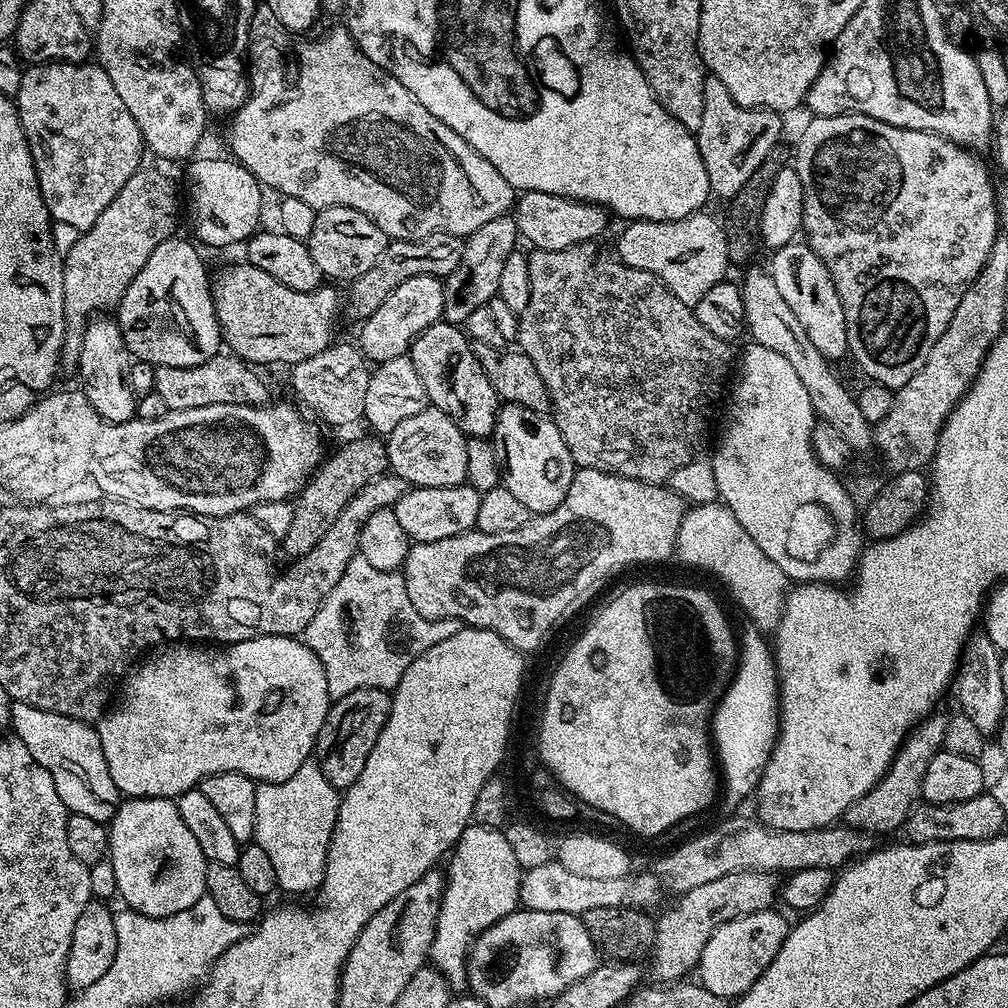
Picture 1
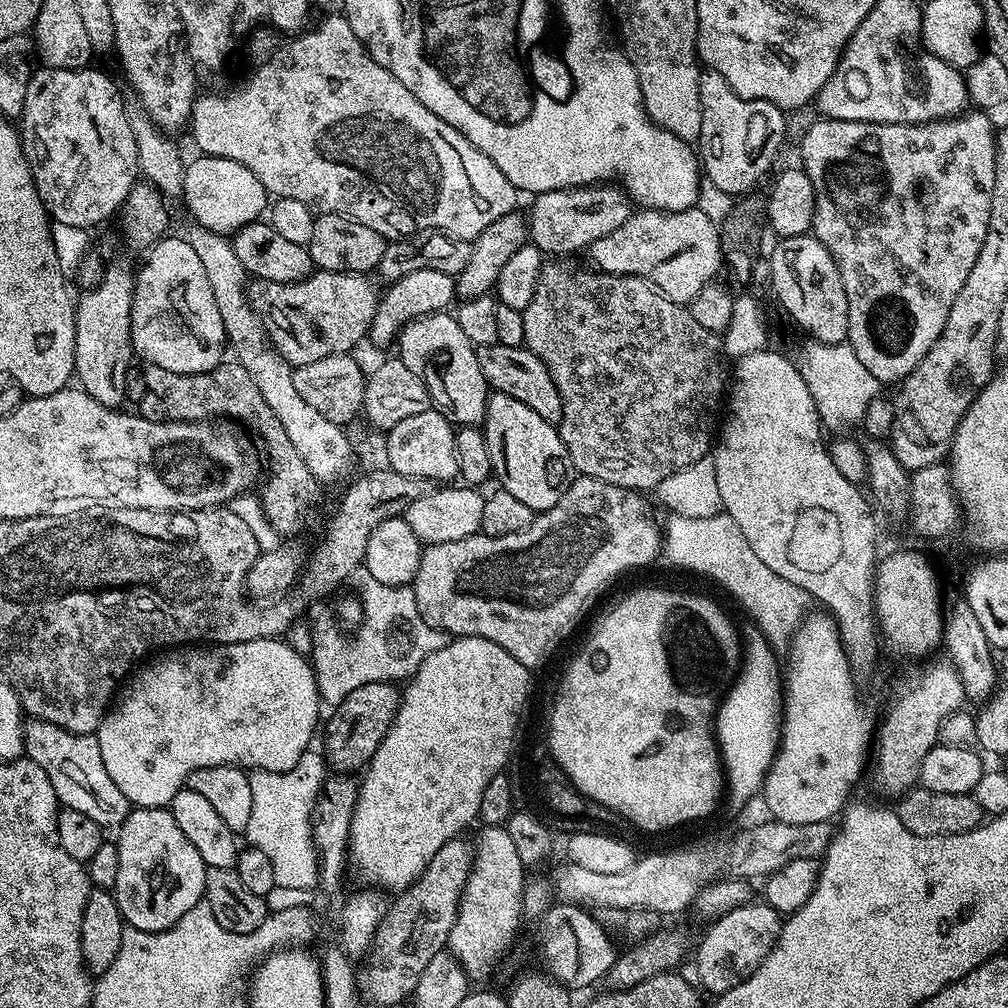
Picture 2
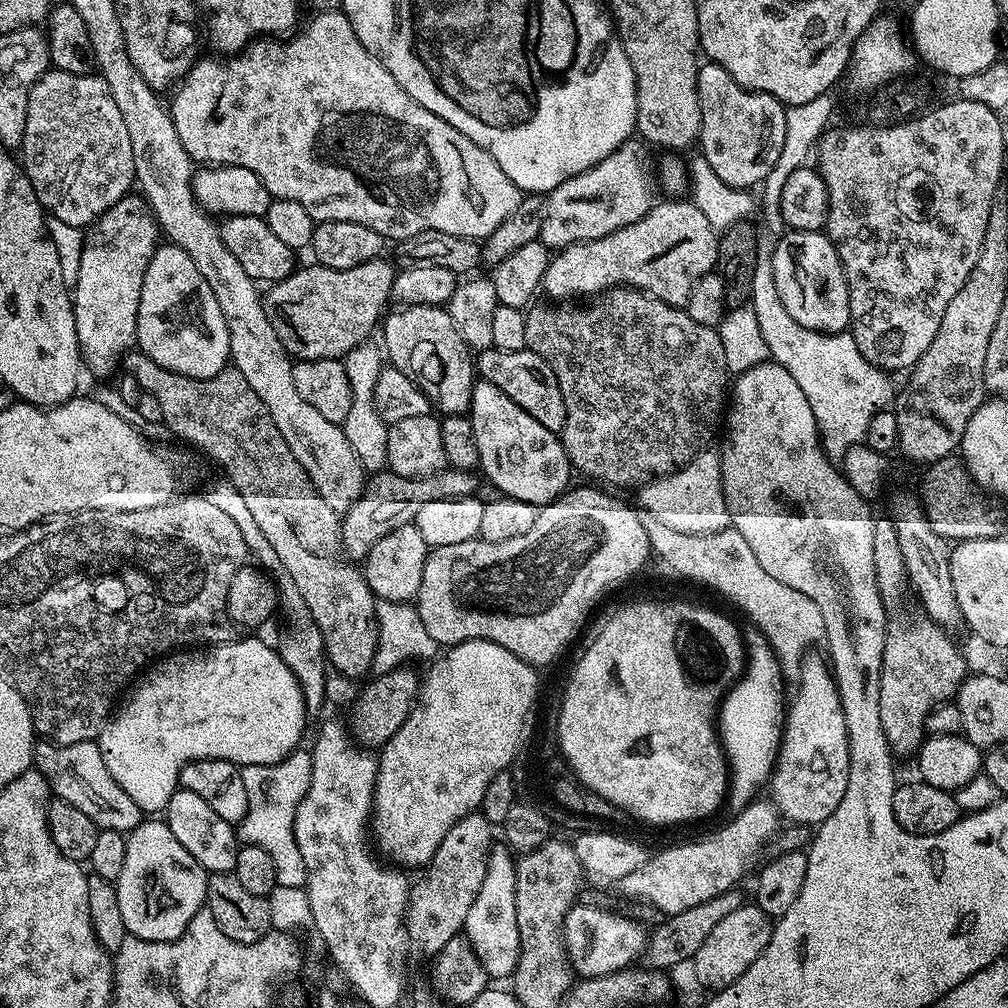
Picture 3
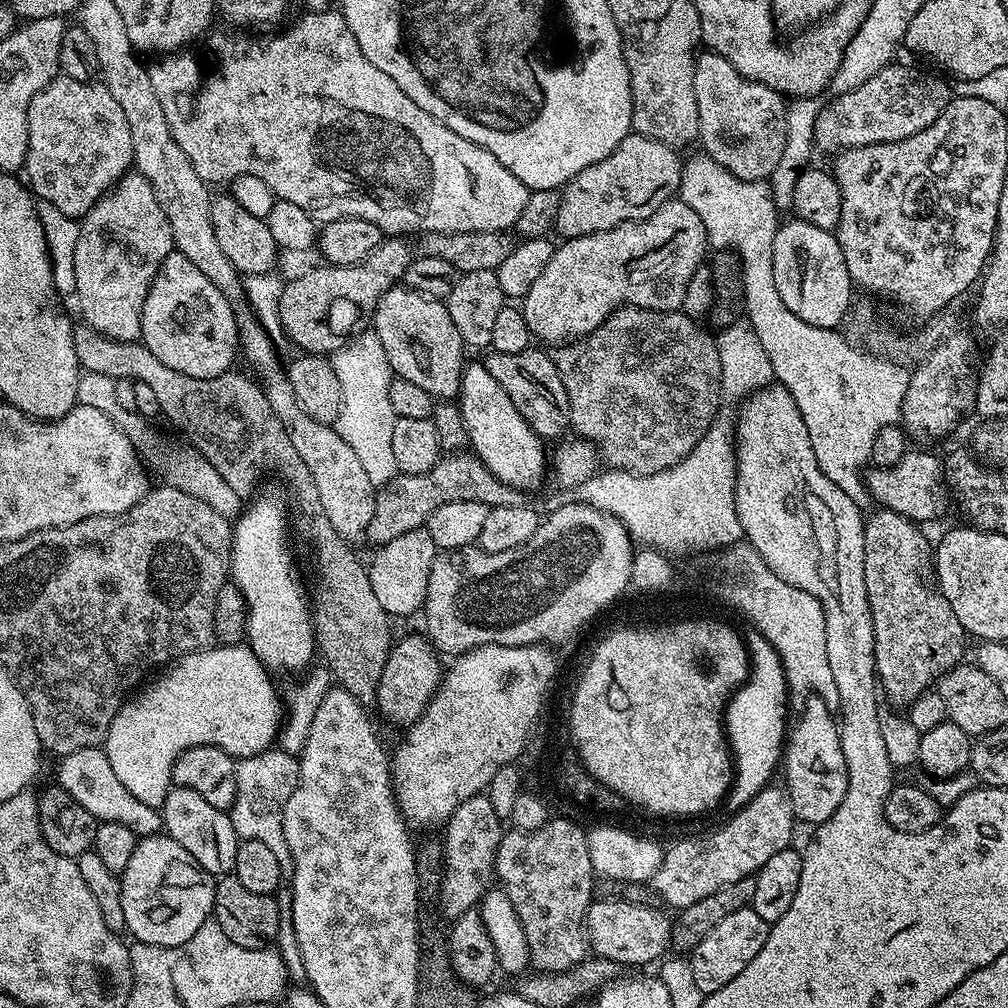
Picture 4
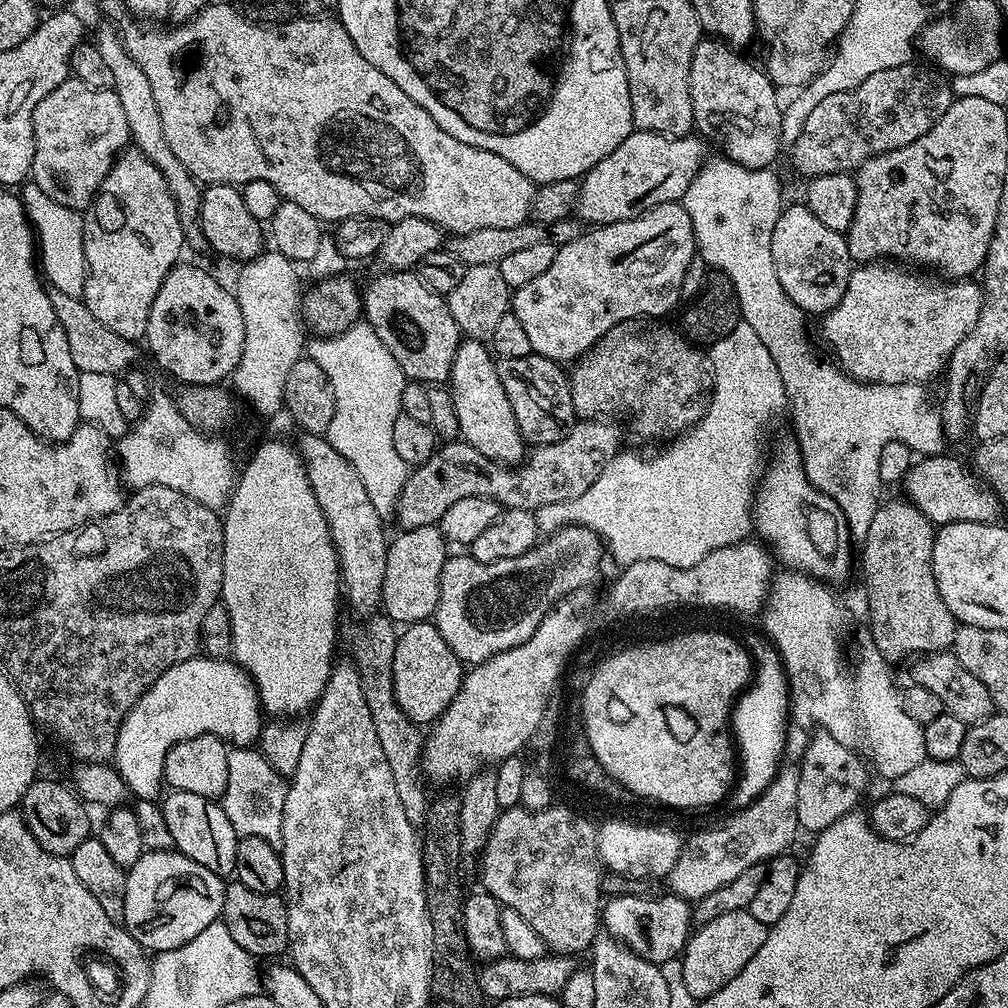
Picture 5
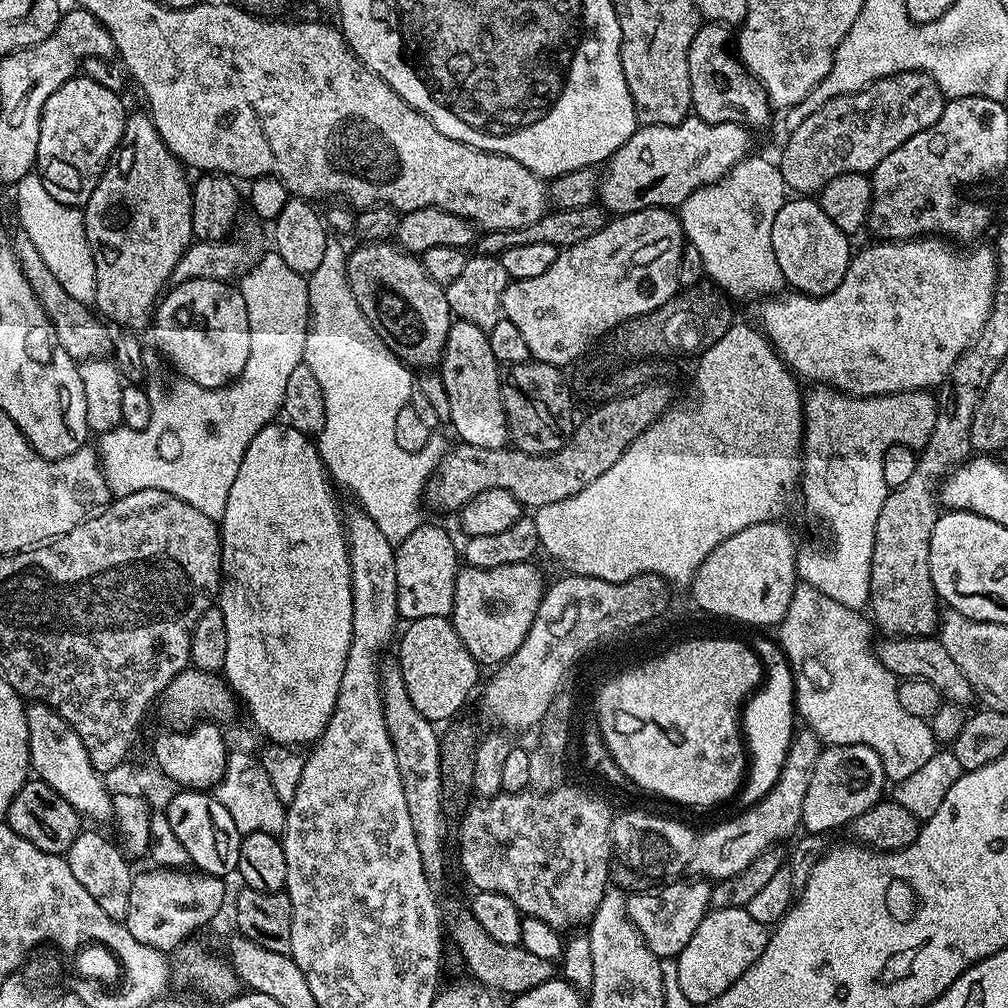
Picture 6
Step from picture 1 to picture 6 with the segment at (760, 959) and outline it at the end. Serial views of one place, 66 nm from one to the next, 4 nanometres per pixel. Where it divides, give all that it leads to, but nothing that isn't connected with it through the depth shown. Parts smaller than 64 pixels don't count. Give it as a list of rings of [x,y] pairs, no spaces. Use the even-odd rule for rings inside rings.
[[[712,908],[708,915],[698,922],[698,930],[686,942],[686,946],[675,957],[678,986],[682,986],[682,994],[690,998],[694,1006],[703,1006],[718,994],[726,994],[754,962],[766,950],[770,932],[762,922],[750,918],[747,908]]]

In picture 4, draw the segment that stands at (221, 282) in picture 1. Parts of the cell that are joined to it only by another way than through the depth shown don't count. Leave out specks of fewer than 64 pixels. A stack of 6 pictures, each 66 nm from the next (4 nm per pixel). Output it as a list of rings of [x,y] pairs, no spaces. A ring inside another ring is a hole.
[[[386,238],[363,264],[312,268],[292,281],[289,279],[280,299],[280,325],[284,327],[284,336],[292,339],[301,353],[331,354],[355,336],[369,331],[382,294],[397,287],[412,265],[414,248],[404,240],[407,239]]]

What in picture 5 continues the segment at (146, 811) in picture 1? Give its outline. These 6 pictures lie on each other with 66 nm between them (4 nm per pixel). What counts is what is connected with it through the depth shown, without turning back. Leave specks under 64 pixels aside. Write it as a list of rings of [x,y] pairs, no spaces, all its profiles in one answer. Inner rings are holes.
[[[145,850],[134,862],[134,866],[126,869],[126,910],[124,911],[124,927],[128,933],[140,943],[141,948],[149,953],[174,950],[178,946],[186,946],[206,926],[217,923],[224,911],[224,890],[226,884],[223,879],[212,875],[206,866],[198,866],[190,858],[175,850],[158,850],[150,852]]]

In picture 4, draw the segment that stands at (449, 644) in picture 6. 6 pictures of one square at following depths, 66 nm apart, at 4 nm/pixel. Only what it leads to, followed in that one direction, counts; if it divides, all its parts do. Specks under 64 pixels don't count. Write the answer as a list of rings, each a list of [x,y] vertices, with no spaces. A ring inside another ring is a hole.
[[[427,635],[397,639],[390,650],[386,670],[376,691],[375,711],[380,711],[392,724],[401,724],[401,726],[413,724],[424,713],[426,706],[440,689],[442,664],[440,668],[439,659],[441,660],[441,657],[432,647],[432,641]]]

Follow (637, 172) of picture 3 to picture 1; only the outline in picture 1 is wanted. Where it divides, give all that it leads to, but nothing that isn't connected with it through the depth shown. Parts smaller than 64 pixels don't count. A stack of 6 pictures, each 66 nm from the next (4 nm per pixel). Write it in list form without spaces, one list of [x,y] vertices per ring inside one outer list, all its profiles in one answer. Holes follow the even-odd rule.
[[[520,192],[514,200],[514,219],[516,230],[521,241],[524,240],[533,249],[566,250],[566,246],[581,244],[587,240],[599,241],[600,235],[608,228],[610,216],[605,209],[595,204],[585,204],[583,200],[572,200],[568,196],[546,194],[545,192]]]

